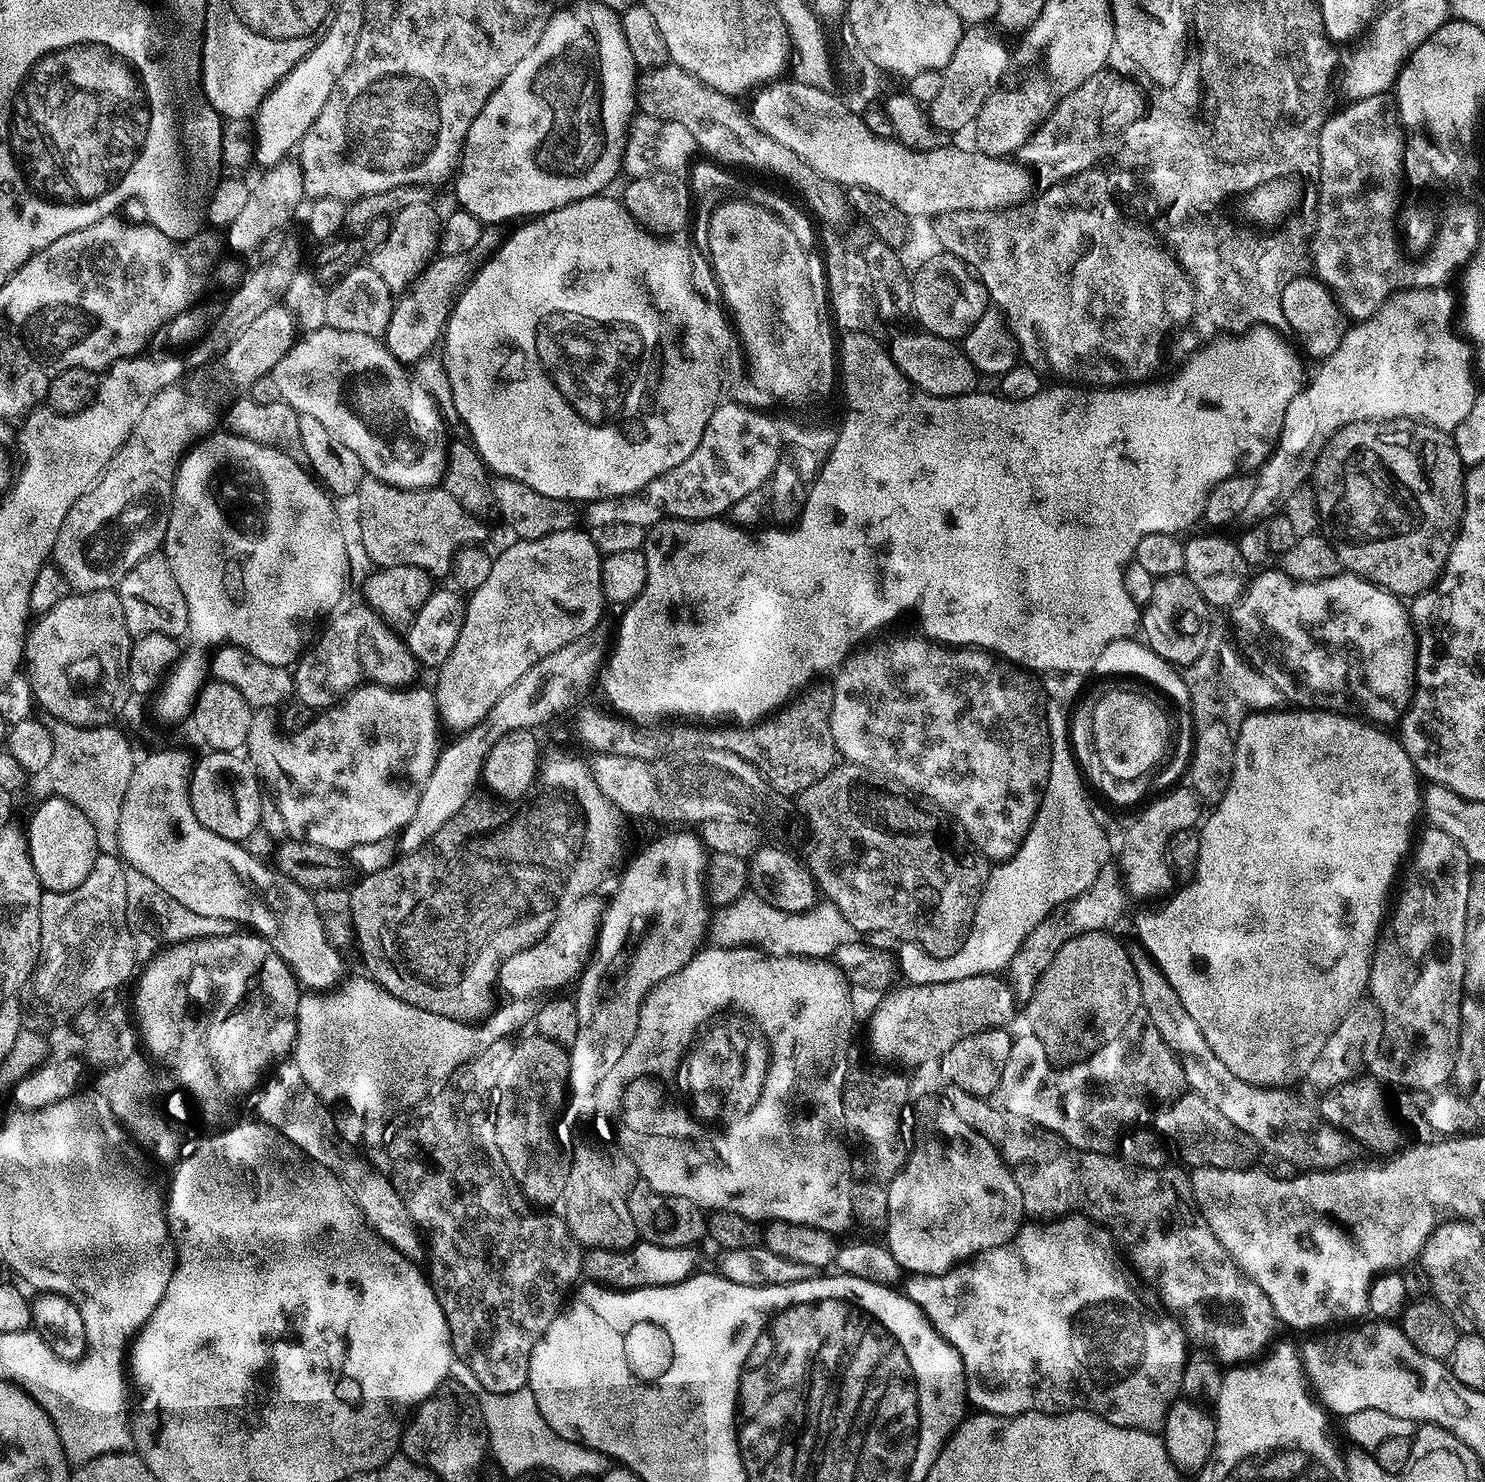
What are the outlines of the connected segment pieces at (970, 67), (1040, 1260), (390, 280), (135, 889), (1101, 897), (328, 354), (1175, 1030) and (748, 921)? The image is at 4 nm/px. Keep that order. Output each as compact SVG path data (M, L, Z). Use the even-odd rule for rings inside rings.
M984 26L965 27L958 42L958 50L954 50L954 58L944 69L944 85L934 102L926 105L926 116L932 127L941 134L960 132L964 127L975 121L978 110L982 108L988 95L993 92L1004 73L1010 67L1010 52L1006 47L998 44L988 34L989 29Z
M1065 1214L1047 1222L1028 1222L1016 1233L1016 1237L1002 1246L994 1246L985 1252L979 1252L971 1260L956 1264L950 1270L940 1272L936 1276L912 1274L903 1281L902 1291L909 1296L920 1311L938 1330L938 1334L950 1346L958 1350L964 1363L964 1378L966 1381L966 1400L973 1409L989 1412L995 1416L1017 1416L1023 1412L1093 1412L1104 1420L1109 1420L1114 1426L1137 1428L1143 1432L1159 1433L1164 1426L1164 1419L1170 1406L1176 1403L1181 1395L1182 1370L1186 1359L1186 1341L1179 1325L1168 1314L1155 1316L1142 1301L1136 1297L1134 1289L1128 1285L1122 1269L1116 1265L1117 1249L1114 1241L1098 1224L1093 1224L1086 1216Z
M405 203L400 213L391 217L392 225L386 242L370 254L370 265L375 273L386 282L393 294L403 294L423 274L438 252L442 220L436 217L431 203ZM397 215L397 216L396 216Z
M130 867L124 869L126 885L126 922L134 934L165 934L170 942L228 937L239 935L244 926L230 918L203 917L181 905L162 886L157 886L146 874Z
M1109 862L1104 869L1090 882L1082 894L1078 894L1063 906L1049 913L1044 920L1038 922L1028 934L1014 954L1006 969L1006 983L1013 989L1017 997L1026 998L1031 995L1036 979L1044 972L1046 966L1070 938L1081 936L1087 932L1098 932L1107 929L1108 924L1116 924L1124 912L1126 893L1115 863Z
M325 325L317 331L305 333L300 339L297 339L287 354L279 360L270 375L272 375L279 387L280 399L284 400L300 415L314 417L318 422L321 422L322 426L338 442L342 442L342 446L347 446L349 450L358 456L358 462L362 462L367 475L378 478L390 486L398 486L399 488L434 488L443 481L444 467L448 461L447 450L450 445L449 439L446 440L446 426L441 414L443 411L428 391L416 386L405 363L398 361L389 351L385 341L382 341L379 337L358 334L358 332L344 332L344 330L336 330Z
M1136 946L1130 952L1132 969L1140 987L1140 1008L1150 1014L1150 1022L1158 1029L1162 1042L1180 1059L1184 1067L1186 1082L1191 1095L1206 1098L1214 1110L1221 1112L1227 1120L1234 1122L1242 1134L1254 1138L1257 1149L1269 1152L1269 1157L1286 1162L1294 1162L1297 1169L1330 1172L1353 1163L1358 1144L1333 1124L1327 1124L1315 1107L1295 1096L1295 1091L1287 1088L1259 1088L1250 1082L1242 1082L1238 1074L1222 1066L1222 1060L1210 1050L1210 1044L1194 1018L1186 1014L1182 998L1174 994L1174 986L1166 982L1162 970L1152 961L1143 947Z
M745 894L715 909L712 921L707 921L706 936L718 948L758 948L770 956L806 956L828 958L838 946L858 942L862 933L834 905L816 902L802 912L787 912L770 906L764 900Z

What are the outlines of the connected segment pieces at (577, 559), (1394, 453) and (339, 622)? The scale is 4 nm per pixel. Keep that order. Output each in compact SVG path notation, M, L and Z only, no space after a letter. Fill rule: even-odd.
M573 526L558 533L546 534L537 540L517 539L505 552L495 553L489 563L486 582L470 593L464 609L462 634L450 650L450 658L435 673L434 697L436 714L452 734L469 732L479 720L490 714L490 706L542 658L562 646L585 637L606 609L600 582L602 554L591 535Z
M1363 420L1338 429L1328 439L1328 444L1320 451L1320 457L1316 459L1310 477L1310 486L1316 491L1322 535L1340 560L1341 569L1354 576L1360 576L1363 580L1369 580L1371 584L1376 584L1379 588L1384 588L1387 592L1392 592L1401 598L1415 598L1420 593L1428 591L1444 573L1446 558L1450 554L1452 543L1456 541L1456 534L1460 530L1460 520L1464 516L1465 475L1465 465L1460 463L1460 455L1456 447L1452 445L1451 435L1431 428L1429 424L1421 424L1415 420Z
M357 602L345 610L330 618L333 619L323 630L320 640L318 638L315 641L317 644L313 652L301 655L292 672L295 699L316 712L332 708L353 689L363 687L366 683L384 687L409 687L420 671L407 641L389 627L379 613L363 602Z

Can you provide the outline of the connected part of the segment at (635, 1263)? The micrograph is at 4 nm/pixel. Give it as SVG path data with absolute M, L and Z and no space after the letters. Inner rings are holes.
M637 1242L631 1248L589 1248L582 1256L582 1272L591 1283L629 1292L635 1288L661 1288L687 1280L697 1271L695 1247L675 1248Z

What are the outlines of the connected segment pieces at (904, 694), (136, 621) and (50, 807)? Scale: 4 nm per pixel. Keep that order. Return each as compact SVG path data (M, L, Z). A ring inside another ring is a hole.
M923 635L904 636L893 644L872 644L869 648L860 646L849 655L835 673L836 681L830 685L832 694L832 709L828 715L828 722L832 741L836 744L837 753L847 763L857 764L868 768L880 776L887 776L889 780L896 780L902 786L915 792L917 796L932 801L941 813L953 816L960 823L962 831L968 835L967 843L979 852L989 862L1003 862L1010 859L1020 848L1024 835L1036 817L1036 810L1040 806L1040 797L1044 783L1048 781L1050 770L1050 754L1048 749L1048 734L1042 712L1036 709L1036 692L1032 689L1029 673L1021 670L1017 665L1009 664L1007 660L997 659L991 652L978 648L962 648L959 646L945 646L929 642Z
M163 551L151 552L146 558L140 559L129 574L126 574L116 591L119 601L122 602L126 628L134 638L150 632L175 638L183 637L187 633L189 612L186 600Z
M52 794L32 812L26 823L28 837L28 853L34 866L34 874L38 874L41 889L49 892L69 892L82 882L86 882L86 874L94 870L94 862L101 851L95 838L94 827L81 810L72 806L62 797Z

